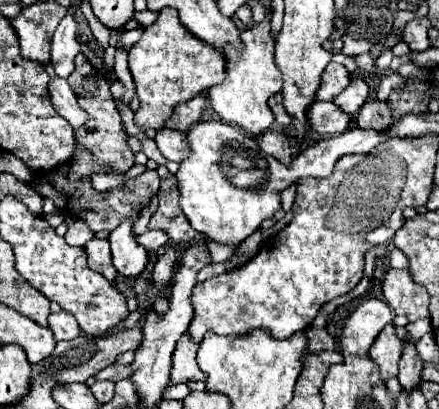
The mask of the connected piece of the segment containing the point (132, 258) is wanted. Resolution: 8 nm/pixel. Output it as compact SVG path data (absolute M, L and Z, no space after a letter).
M123 221L109 237L111 241L111 255L115 269L129 279L135 279L143 273L147 267L147 251L135 241L135 235L131 233L131 223Z

